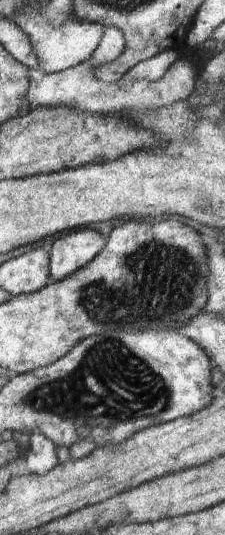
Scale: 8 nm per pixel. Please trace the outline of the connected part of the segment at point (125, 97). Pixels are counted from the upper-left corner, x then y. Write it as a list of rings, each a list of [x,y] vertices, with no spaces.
[[[108,26],[90,60],[52,73],[30,68],[28,71],[30,87],[28,87],[28,95],[26,95],[30,110],[38,107],[56,107],[56,109],[68,107],[72,111],[88,111],[88,113],[107,113],[123,108],[145,110],[172,105],[175,101],[184,101],[192,93],[192,89],[196,85],[198,70],[195,70],[190,63],[186,63],[181,58],[182,51],[180,51],[180,57],[168,68],[168,71],[155,82],[142,79],[142,81],[128,81],[122,85],[122,79],[114,81],[114,83],[106,83],[96,79],[94,77],[95,66],[118,59],[124,51],[125,45],[122,31],[117,27]]]

